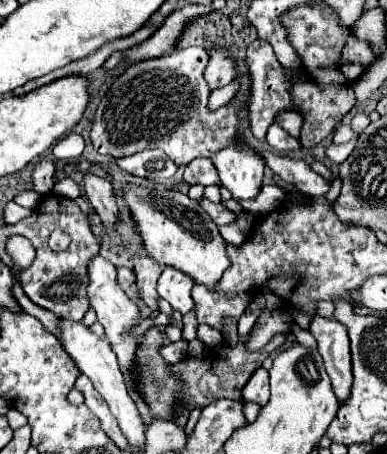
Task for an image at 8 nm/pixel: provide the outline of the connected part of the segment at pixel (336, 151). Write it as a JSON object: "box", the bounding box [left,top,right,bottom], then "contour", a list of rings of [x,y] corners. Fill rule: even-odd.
{"box":[326,142,354,164],"contour":[[[346,142],[346,144],[330,144],[330,146],[326,148],[326,158],[328,158],[330,162],[340,164],[340,162],[344,162],[344,160],[352,154],[352,150],[354,150],[354,142]]]}

